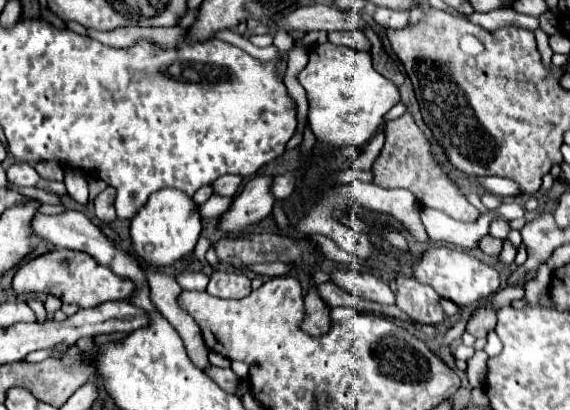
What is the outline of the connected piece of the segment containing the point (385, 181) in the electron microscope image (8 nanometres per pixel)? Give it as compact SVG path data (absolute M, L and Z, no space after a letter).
M411 113L401 115L399 119L385 123L385 145L375 159L373 167L373 183L383 189L407 189L415 195L417 203L421 207L431 207L437 211L447 213L449 217L465 223L475 223L481 213L467 201L467 197L461 193L461 189L447 177L441 163L435 159L431 151L431 143L425 137L425 133L417 127Z

